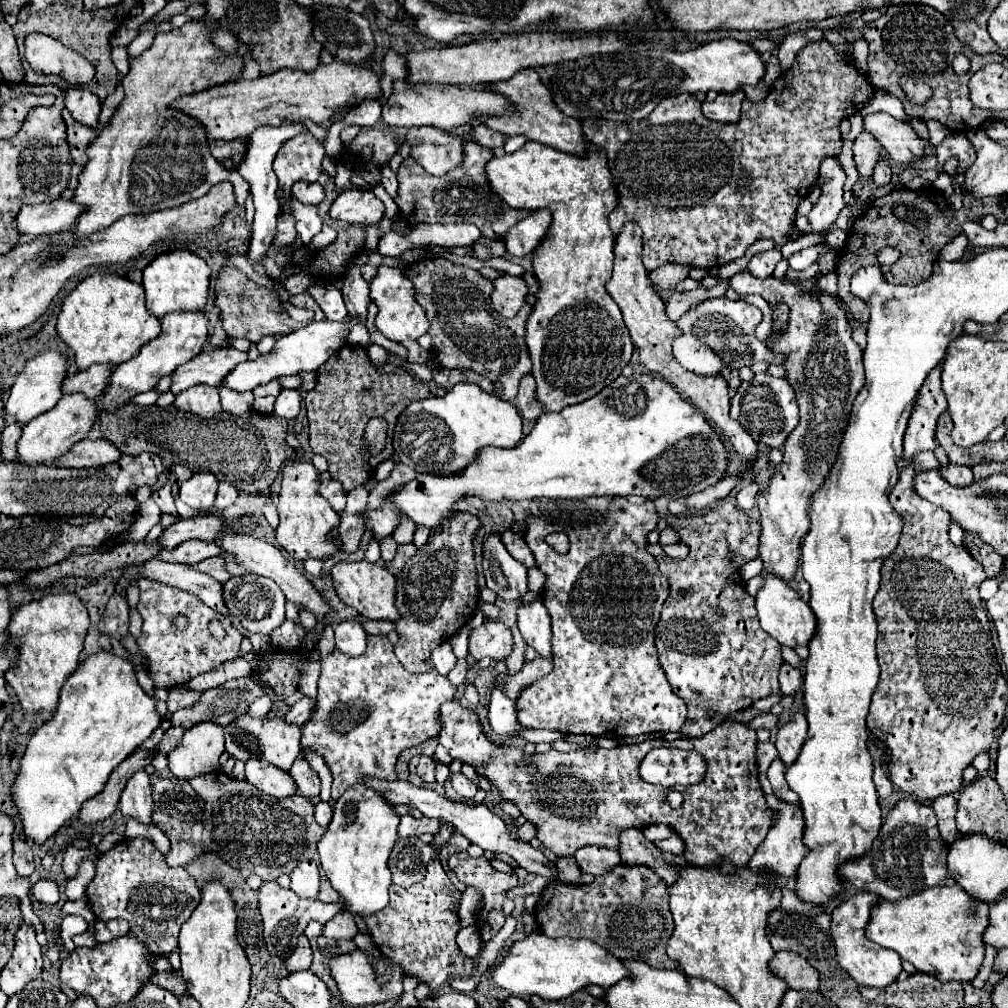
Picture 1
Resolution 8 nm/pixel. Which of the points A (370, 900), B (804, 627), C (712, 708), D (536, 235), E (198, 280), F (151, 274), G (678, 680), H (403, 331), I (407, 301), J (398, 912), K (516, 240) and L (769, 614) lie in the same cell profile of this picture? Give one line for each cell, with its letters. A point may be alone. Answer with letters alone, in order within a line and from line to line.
A
B L
C G
D K
E F
H I
J

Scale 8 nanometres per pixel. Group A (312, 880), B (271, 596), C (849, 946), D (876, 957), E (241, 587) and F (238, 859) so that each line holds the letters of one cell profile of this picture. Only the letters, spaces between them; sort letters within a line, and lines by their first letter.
A
B E
C D
F

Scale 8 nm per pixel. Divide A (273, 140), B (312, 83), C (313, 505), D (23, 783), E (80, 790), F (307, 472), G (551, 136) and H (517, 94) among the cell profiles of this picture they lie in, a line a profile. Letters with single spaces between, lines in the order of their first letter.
A
B
C F
D E
G H

